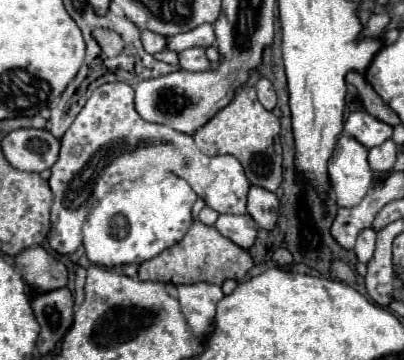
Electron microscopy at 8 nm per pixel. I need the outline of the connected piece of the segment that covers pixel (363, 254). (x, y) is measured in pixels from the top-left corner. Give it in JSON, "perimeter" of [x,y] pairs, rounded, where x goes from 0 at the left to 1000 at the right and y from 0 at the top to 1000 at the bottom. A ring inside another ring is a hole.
{"perimeter":[[[903,636],[889,658],[884,658],[884,675],[879,675],[879,708],[894,731],[908,731],[908,719],[923,714],[923,697],[928,697],[928,642],[923,636]]]}

